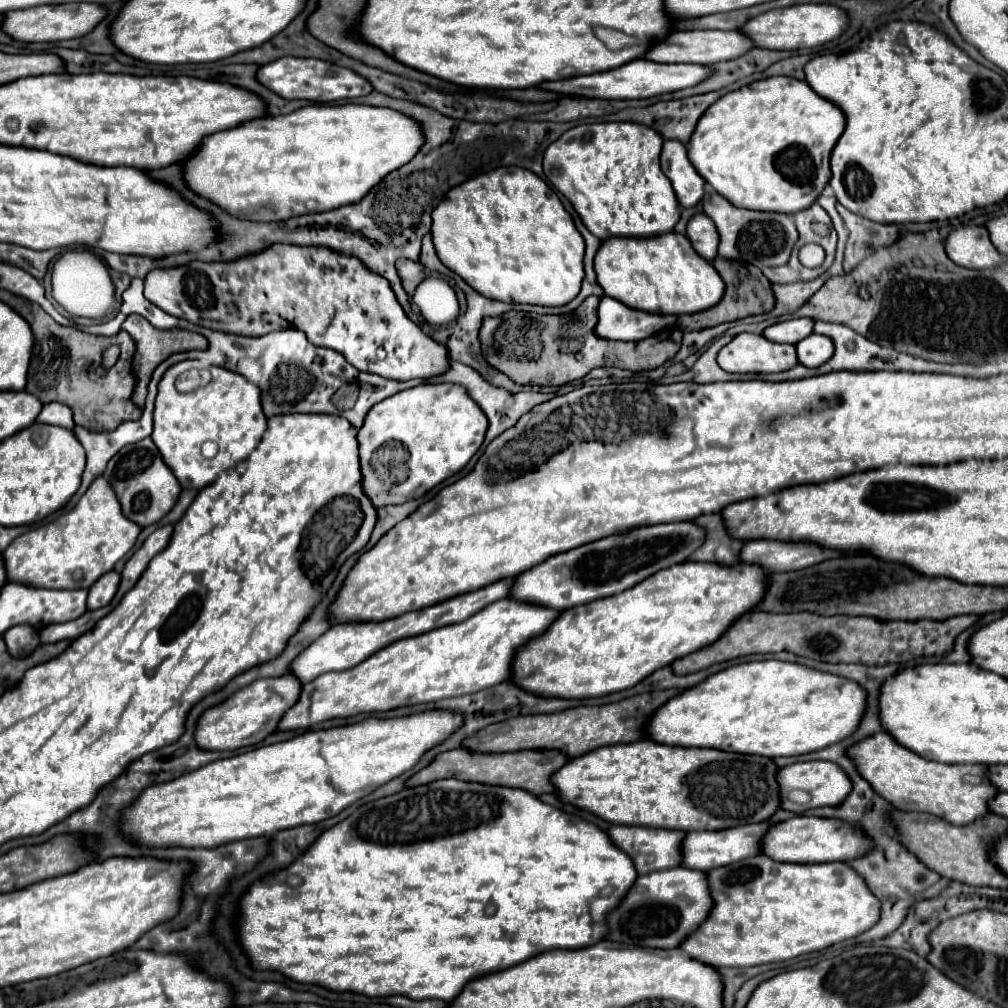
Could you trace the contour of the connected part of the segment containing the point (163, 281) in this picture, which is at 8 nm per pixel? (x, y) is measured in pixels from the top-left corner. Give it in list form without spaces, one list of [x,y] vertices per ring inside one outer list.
[[[276,244],[270,246],[270,250],[264,250],[264,254],[256,254],[256,258],[242,258],[240,262],[190,262],[180,268],[152,270],[144,280],[144,296],[176,318],[238,336],[264,336],[288,328],[302,330],[312,344],[332,348],[344,354],[358,370],[374,372],[390,380],[426,380],[448,368],[446,348],[426,336],[406,316],[388,286],[388,280],[368,272],[360,260],[330,252],[328,248]]]

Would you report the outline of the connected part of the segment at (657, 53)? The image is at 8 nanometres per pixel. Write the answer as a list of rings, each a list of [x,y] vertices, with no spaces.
[[[686,30],[686,32],[672,32],[668,40],[660,42],[660,46],[654,46],[650,52],[644,54],[646,60],[654,62],[692,62],[692,64],[716,64],[722,60],[734,60],[750,52],[754,42],[740,30]]]

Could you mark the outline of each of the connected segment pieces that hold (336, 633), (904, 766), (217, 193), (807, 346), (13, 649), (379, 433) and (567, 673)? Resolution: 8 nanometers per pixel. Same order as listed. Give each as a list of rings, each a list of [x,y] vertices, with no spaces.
[[[504,578],[498,580],[494,584],[488,584],[480,590],[468,592],[468,594],[460,594],[454,598],[448,598],[444,602],[438,602],[434,606],[422,608],[422,610],[414,610],[414,612],[406,612],[402,616],[390,618],[390,620],[382,620],[382,622],[344,622],[344,624],[334,624],[326,634],[322,634],[316,642],[312,642],[312,646],[308,646],[308,650],[304,650],[304,654],[300,654],[300,658],[296,658],[296,662],[292,664],[292,674],[298,676],[298,680],[302,684],[314,680],[316,676],[324,674],[324,672],[340,672],[340,670],[348,670],[360,662],[364,662],[368,656],[372,656],[374,652],[382,650],[384,646],[408,638],[408,636],[418,636],[424,634],[428,630],[440,628],[440,626],[448,626],[448,624],[456,624],[462,622],[466,618],[470,618],[472,614],[476,614],[478,610],[482,610],[484,606],[508,598],[510,590],[514,586],[516,578]]]
[[[878,732],[860,744],[852,746],[850,752],[860,774],[882,794],[892,806],[910,812],[936,814],[950,824],[972,824],[990,814],[990,800],[998,794],[998,788],[988,778],[986,764],[942,764],[932,762],[916,752],[898,744],[888,732]]]
[[[364,104],[306,106],[306,108],[300,108],[300,110],[296,110],[292,114],[286,114],[286,116],[258,118],[258,120],[252,120],[252,122],[244,122],[238,128],[224,130],[224,132],[218,132],[218,134],[212,134],[212,136],[204,138],[202,148],[184,164],[184,178],[196,194],[200,194],[200,196],[212,200],[214,204],[222,206],[224,210],[228,210],[236,218],[248,218],[248,220],[258,220],[258,222],[288,220],[292,216],[302,216],[302,214],[312,214],[312,212],[328,212],[332,208],[340,208],[340,206],[346,206],[346,204],[360,202],[360,198],[364,198],[364,194],[368,194],[368,190],[372,190],[372,186],[376,186],[376,182],[380,182],[392,170],[398,170],[400,166],[408,164],[420,152],[420,146],[424,146],[424,130],[420,130],[420,122],[416,122],[414,118],[410,118],[402,112],[396,112],[392,108],[364,106]]]
[[[810,334],[802,342],[796,344],[798,350],[798,362],[808,368],[818,368],[824,362],[828,362],[834,354],[834,342],[828,336]]]
[[[14,626],[10,632],[4,634],[10,656],[20,656],[26,646],[38,644],[38,642],[34,642],[34,638],[36,638],[36,634],[34,634],[32,626]]]
[[[420,384],[378,402],[356,436],[364,494],[374,508],[424,496],[470,462],[484,442],[486,428],[484,412],[458,384]]]
[[[684,562],[660,570],[660,574],[652,574],[652,578],[646,578],[632,590],[624,590],[612,598],[568,608],[540,642],[532,642],[532,646],[516,658],[512,682],[520,682],[520,686],[528,686],[528,690],[540,690],[540,694],[560,694],[560,698],[596,698],[632,688],[652,672],[684,658],[684,654],[692,654],[716,642],[736,618],[752,612],[754,606],[764,600],[768,576],[764,568],[746,562],[736,562],[732,566],[718,562]]]

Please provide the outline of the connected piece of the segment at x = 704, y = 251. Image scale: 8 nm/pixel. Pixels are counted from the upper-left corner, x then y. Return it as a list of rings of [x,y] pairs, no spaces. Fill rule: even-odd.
[[[696,214],[686,226],[686,236],[692,242],[692,248],[708,262],[714,262],[718,256],[718,232],[714,222],[706,214]]]

